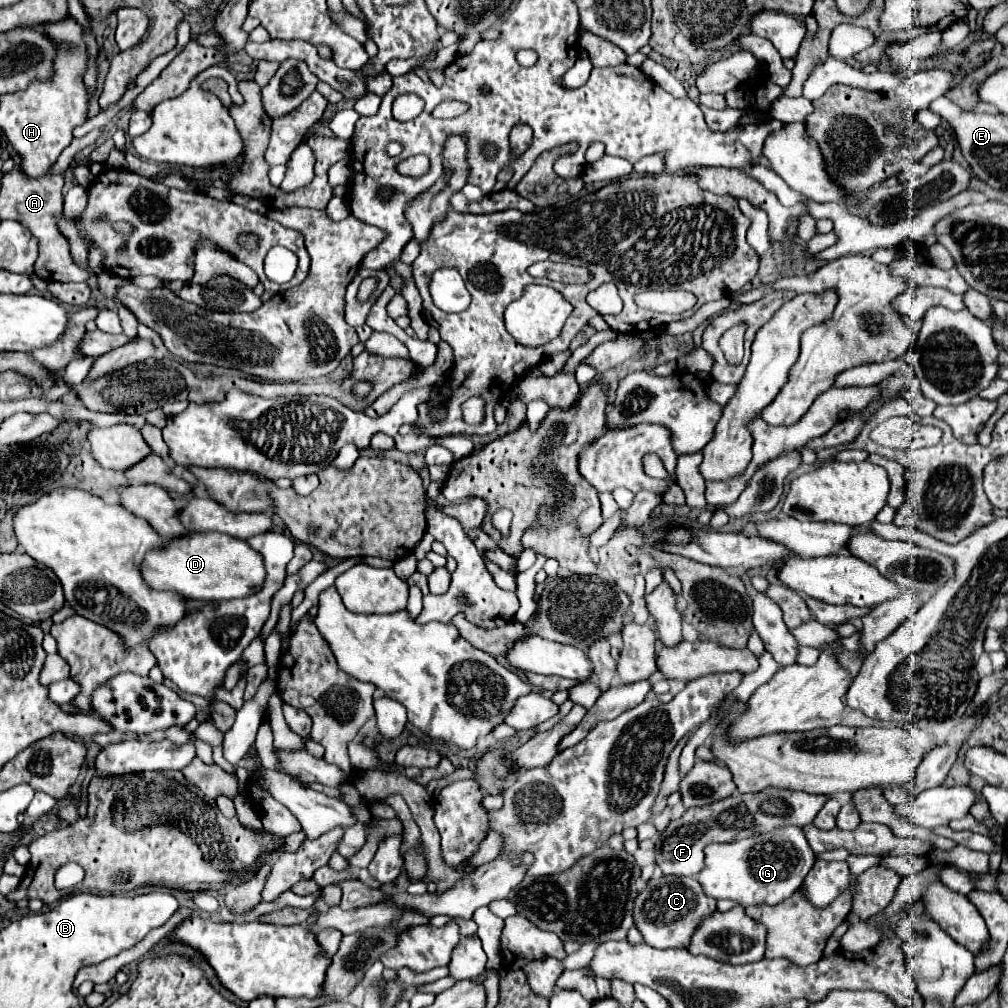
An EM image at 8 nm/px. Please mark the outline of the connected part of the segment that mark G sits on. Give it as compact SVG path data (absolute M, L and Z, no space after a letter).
M786 827L786 829L774 829L774 833L762 833L758 837L746 837L742 841L732 843L714 843L706 847L706 859L704 869L698 873L698 883L702 885L704 893L712 899L734 899L748 905L776 905L784 899L788 899L806 879L806 873L812 869L816 857L806 841L806 831L798 827Z

